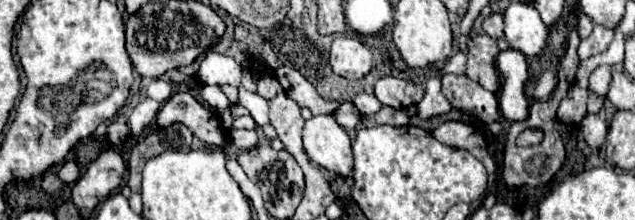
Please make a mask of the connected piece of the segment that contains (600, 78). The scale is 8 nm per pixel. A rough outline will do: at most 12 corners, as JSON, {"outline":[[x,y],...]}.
{"outline":[[598,66],[590,74],[588,90],[606,98],[612,66]]}

